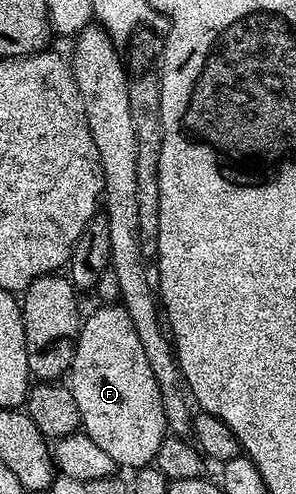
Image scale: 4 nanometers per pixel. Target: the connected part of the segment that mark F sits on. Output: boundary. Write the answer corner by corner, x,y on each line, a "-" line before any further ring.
123,305
115,306
100,307
89,319
87,316
81,322
80,337
76,340
76,352
70,368
70,386
78,403
83,434
88,435
90,441
94,441
94,445
102,448
121,468
135,469
147,467
155,460
158,445
162,445
166,437
166,424
158,381
154,381
154,372
146,362
138,333
134,333
134,321
130,321
130,313
126,313

